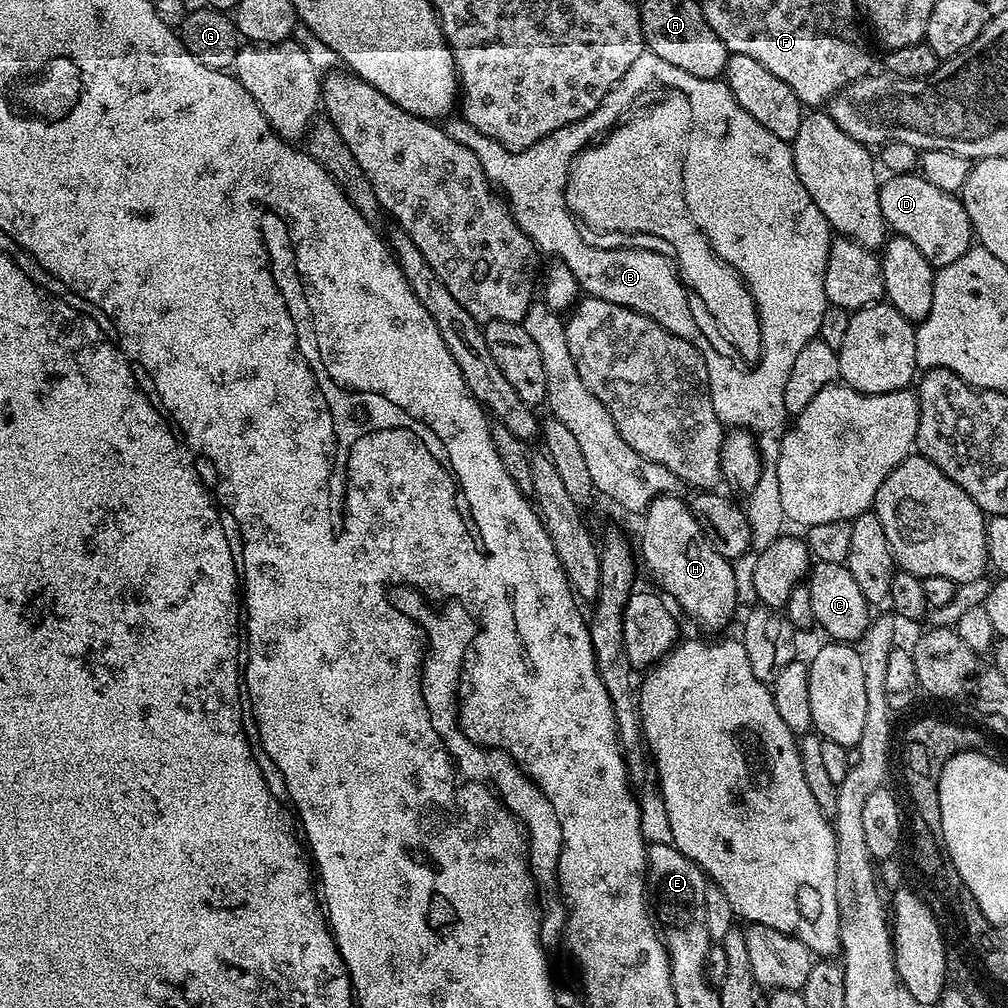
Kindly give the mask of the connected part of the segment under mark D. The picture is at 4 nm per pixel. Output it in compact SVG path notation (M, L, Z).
M892 174L887 178L889 180L885 179L880 186L882 218L895 235L910 238L910 242L922 250L922 258L926 258L933 269L950 266L950 262L973 247L972 223L962 202L953 193L930 186L930 182L919 174Z

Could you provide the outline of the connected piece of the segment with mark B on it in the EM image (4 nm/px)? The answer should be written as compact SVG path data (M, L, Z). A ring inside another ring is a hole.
M647 50L637 58L634 66L630 66L630 70L626 70L616 87L608 91L604 101L589 116L554 130L554 134L521 152L506 150L506 146L474 130L474 126L462 118L445 119L442 127L446 134L450 134L450 138L454 138L454 142L462 142L462 146L474 150L474 158L482 162L482 170L488 175L489 181L502 193L509 212L516 219L516 225L536 243L541 253L549 252L559 263L570 266L577 284L587 295L646 314L667 332L678 338L687 338L700 351L702 358L708 362L712 401L720 423L733 429L747 429L756 437L763 460L761 477L766 494L766 484L772 484L772 479L776 477L780 441L790 424L786 410L786 381L790 378L790 370L798 354L811 340L819 337L822 314L826 314L830 307L824 279L834 233L828 227L822 210L814 206L814 198L806 194L802 178L798 178L791 143L770 134L762 122L754 122L754 118L750 118L750 114L738 106L734 94L723 79L694 78L694 74L686 74L686 70L670 66L670 62Z

